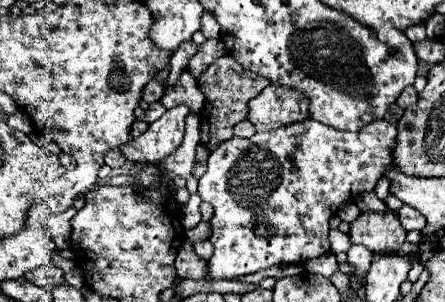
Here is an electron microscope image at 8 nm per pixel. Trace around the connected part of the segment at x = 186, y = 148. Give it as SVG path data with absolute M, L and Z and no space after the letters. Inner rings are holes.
M189 114L185 120L185 140L183 144L171 154L167 156L167 160L163 160L163 164L159 164L161 170L165 170L167 176L175 178L175 176L185 176L187 178L187 190L191 194L197 192L197 180L191 176L191 168L195 162L195 148L199 144L199 116L197 114Z

